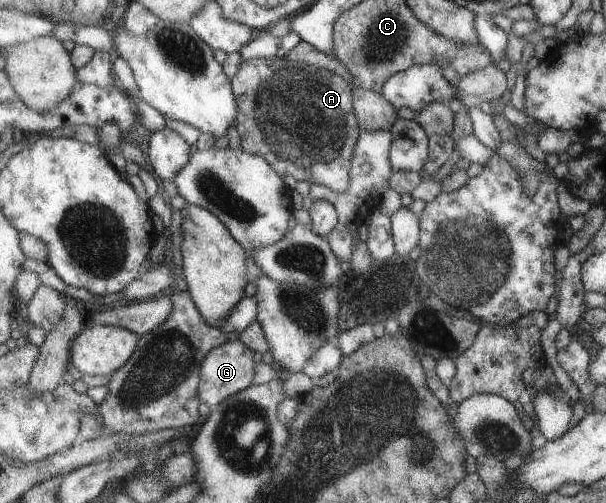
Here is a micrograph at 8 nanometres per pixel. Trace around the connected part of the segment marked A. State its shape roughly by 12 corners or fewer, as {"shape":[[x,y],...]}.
{"shape":[[286,58],[231,80],[240,149],[351,187],[362,129],[344,77]]}

